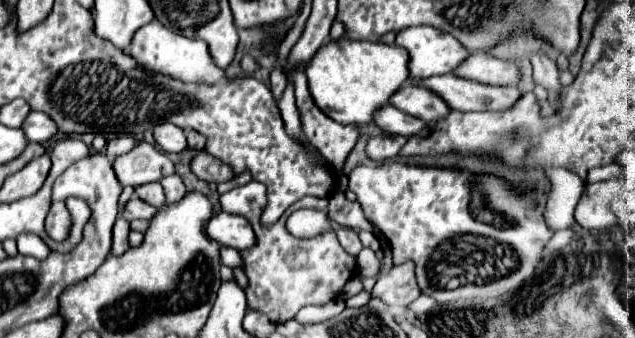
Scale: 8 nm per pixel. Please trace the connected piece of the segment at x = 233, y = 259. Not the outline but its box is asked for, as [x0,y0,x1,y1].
[220,246,242,268]

